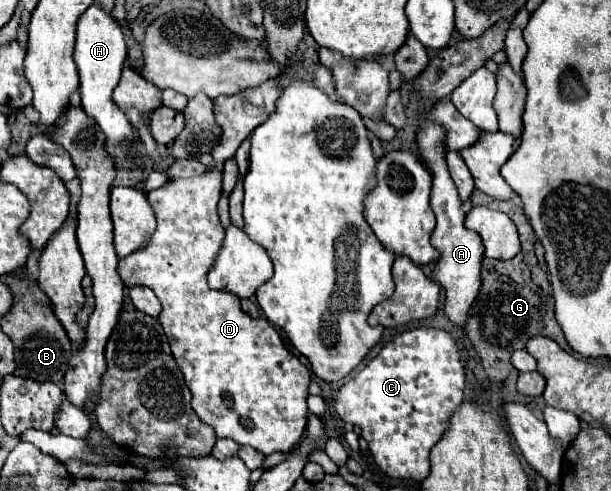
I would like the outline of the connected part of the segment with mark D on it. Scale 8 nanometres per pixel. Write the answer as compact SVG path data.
M280 78L264 82L258 88L244 90L242 94L214 100L214 116L222 126L220 144L212 150L216 166L212 166L202 176L168 180L162 188L152 190L148 194L148 202L156 214L156 232L150 236L150 242L144 250L130 254L130 258L122 258L118 264L118 274L124 286L146 286L160 298L164 310L158 320L170 342L172 356L184 374L186 386L192 392L192 410L198 414L198 418L204 424L210 424L218 438L232 438L236 444L252 446L264 456L274 452L290 452L302 440L308 414L306 396L310 370L300 364L300 360L284 346L280 334L266 318L250 318L246 312L242 312L240 298L212 290L206 282L206 276L214 264L214 258L218 256L218 248L222 246L224 238L224 228L216 212L216 204L222 194L222 166L236 154L244 138L250 136L262 122L266 122L272 112L276 112L278 96Z

